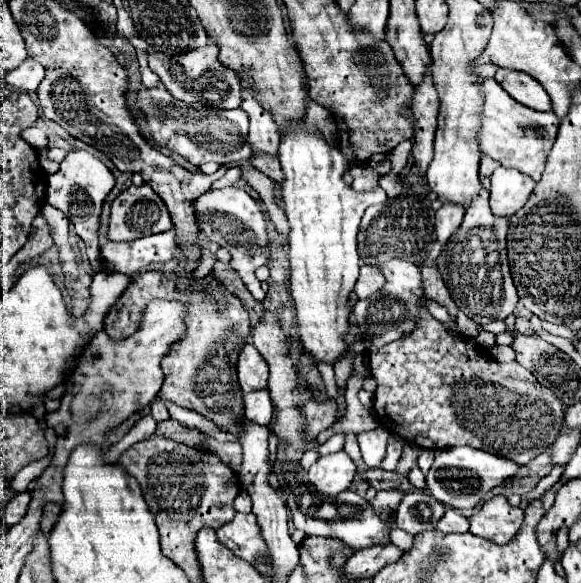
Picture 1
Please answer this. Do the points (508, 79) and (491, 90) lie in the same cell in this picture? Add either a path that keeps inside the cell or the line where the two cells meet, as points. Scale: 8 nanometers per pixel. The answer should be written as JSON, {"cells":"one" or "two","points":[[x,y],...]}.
{"cells":"two","points":[[494,78],[516,102],[532,108],[532,110],[542,112],[552,110]]}

